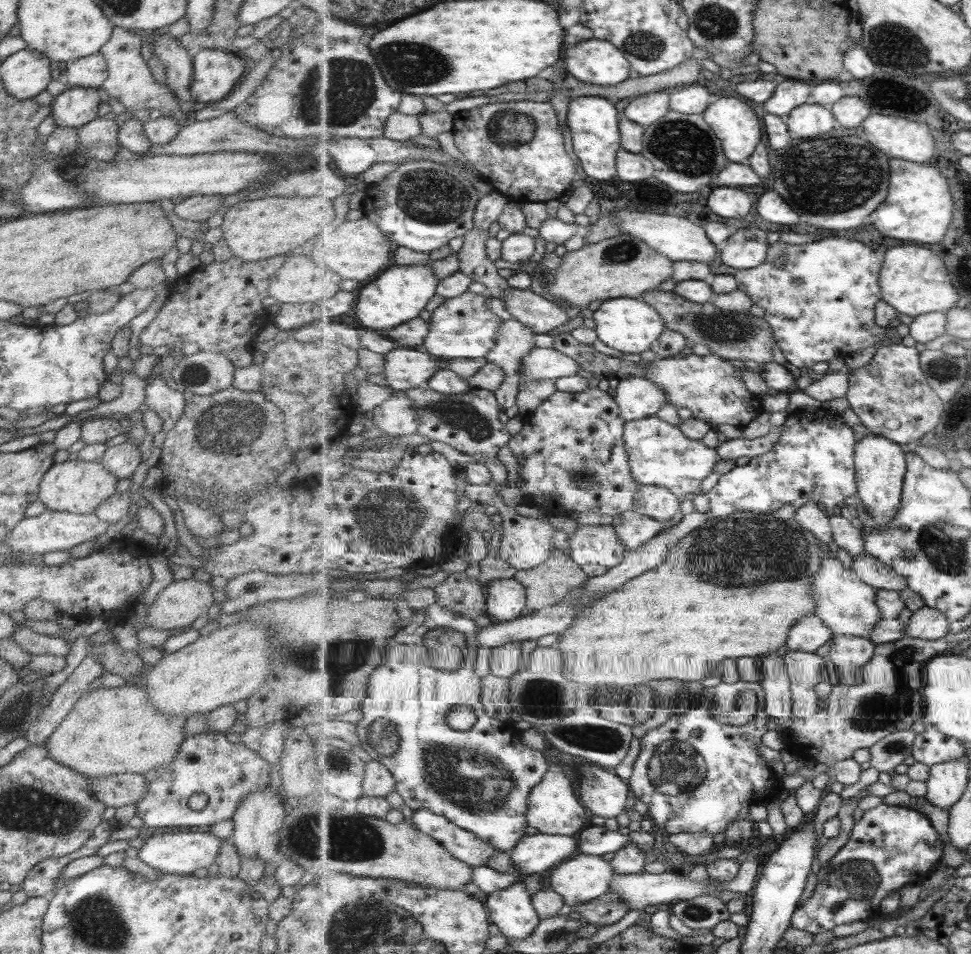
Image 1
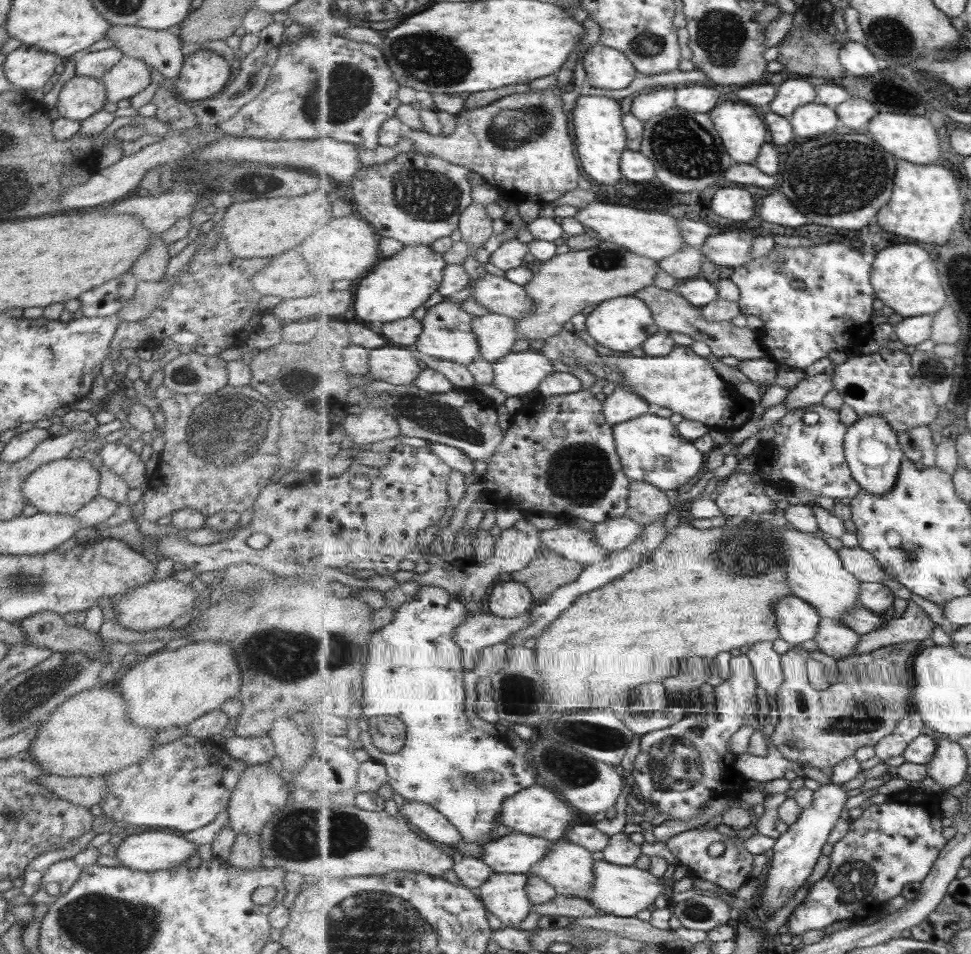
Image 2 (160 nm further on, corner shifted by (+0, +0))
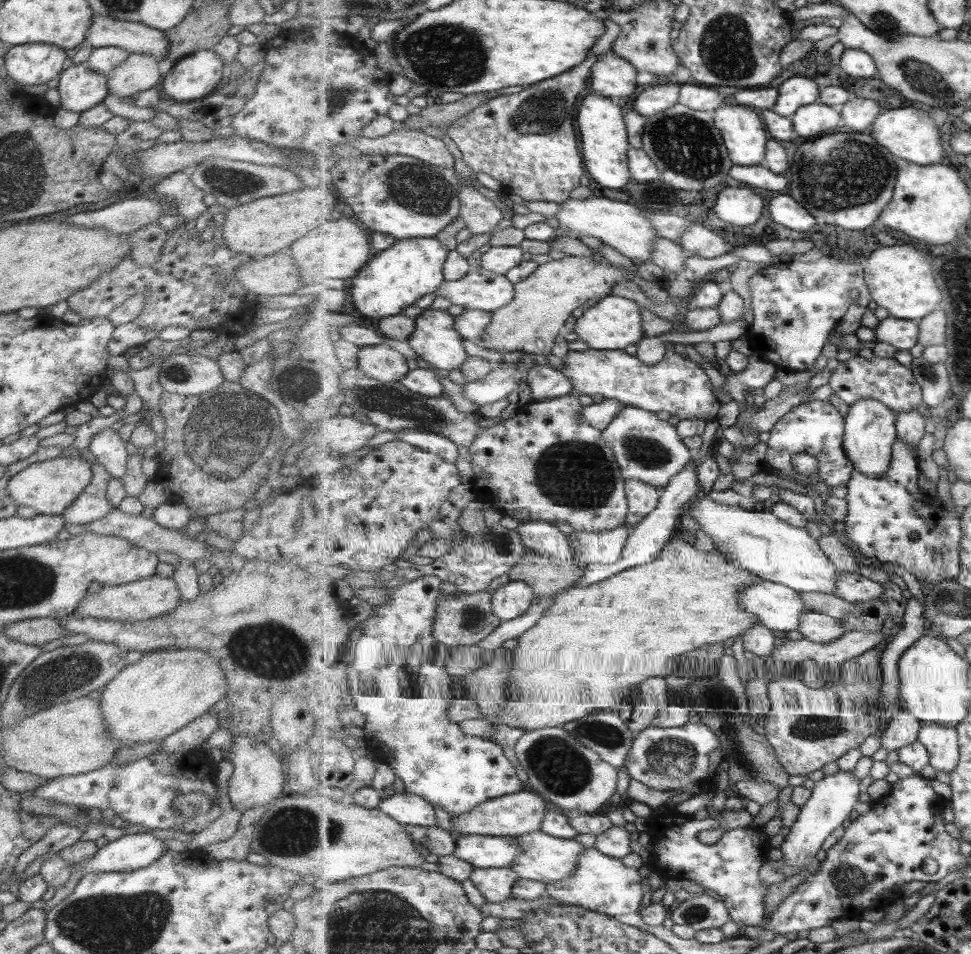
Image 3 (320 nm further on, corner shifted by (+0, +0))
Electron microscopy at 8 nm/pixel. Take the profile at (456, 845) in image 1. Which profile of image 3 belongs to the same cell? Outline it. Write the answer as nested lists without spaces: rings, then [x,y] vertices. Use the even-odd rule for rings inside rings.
[[[405,790],[382,797],[377,807],[389,816],[394,817],[401,825],[407,826],[436,826],[435,808],[425,798]]]

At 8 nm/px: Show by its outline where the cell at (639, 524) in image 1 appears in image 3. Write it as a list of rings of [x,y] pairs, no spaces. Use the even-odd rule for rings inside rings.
[[[625,526],[599,532],[573,531],[569,537],[572,552],[575,553],[573,561],[584,567],[592,563],[618,563],[630,534],[631,530]]]

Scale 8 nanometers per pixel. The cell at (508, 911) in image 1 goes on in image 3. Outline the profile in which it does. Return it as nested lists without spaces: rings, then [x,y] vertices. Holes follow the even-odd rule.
[[[475,868],[470,880],[487,901],[501,902],[512,897],[512,888],[520,876],[511,868]]]

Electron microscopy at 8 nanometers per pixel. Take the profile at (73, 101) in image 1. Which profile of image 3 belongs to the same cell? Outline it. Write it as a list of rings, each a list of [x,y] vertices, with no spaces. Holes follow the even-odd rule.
[[[68,63],[60,75],[56,87],[59,107],[67,112],[81,114],[101,104],[108,95],[105,75],[91,71],[86,63],[77,66]]]

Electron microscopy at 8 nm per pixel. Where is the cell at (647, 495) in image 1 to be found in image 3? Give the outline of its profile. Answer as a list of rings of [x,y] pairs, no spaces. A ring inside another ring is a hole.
[[[626,479],[626,493],[629,500],[627,524],[636,527],[649,513],[657,508],[660,492],[656,486],[646,482]]]

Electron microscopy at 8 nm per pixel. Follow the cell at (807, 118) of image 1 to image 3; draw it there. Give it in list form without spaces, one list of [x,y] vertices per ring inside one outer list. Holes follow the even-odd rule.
[[[817,102],[803,106],[795,113],[794,128],[801,136],[827,136],[843,128],[844,119],[840,109]]]

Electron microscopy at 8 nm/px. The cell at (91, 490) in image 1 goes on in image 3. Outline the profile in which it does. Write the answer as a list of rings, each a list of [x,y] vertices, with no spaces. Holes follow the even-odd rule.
[[[79,456],[52,458],[31,463],[23,470],[16,472],[7,481],[6,491],[11,500],[18,506],[30,506],[43,515],[60,515],[63,509],[89,484],[92,472],[91,462],[82,460]]]

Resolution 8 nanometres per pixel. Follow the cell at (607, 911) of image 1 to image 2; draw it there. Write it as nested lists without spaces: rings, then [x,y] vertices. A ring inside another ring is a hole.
[[[562,894],[555,895],[553,900],[545,904],[533,905],[531,911],[543,916],[572,916],[575,919],[605,914],[583,896],[574,897]]]

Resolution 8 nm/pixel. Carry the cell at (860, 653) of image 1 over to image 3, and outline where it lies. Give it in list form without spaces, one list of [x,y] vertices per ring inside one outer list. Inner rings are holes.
[[[809,611],[803,614],[798,632],[803,638],[818,643],[826,643],[840,637],[845,631],[837,618]]]

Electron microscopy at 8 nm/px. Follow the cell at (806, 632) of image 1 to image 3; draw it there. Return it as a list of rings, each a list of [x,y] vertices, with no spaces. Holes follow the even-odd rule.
[[[763,579],[759,584],[751,584],[751,586],[743,588],[740,593],[739,603],[743,606],[743,610],[757,615],[759,621],[777,635],[791,632],[791,630],[797,631],[803,614],[809,612],[805,603],[803,603],[803,599],[801,599],[801,594],[783,584],[777,584],[769,580]]]

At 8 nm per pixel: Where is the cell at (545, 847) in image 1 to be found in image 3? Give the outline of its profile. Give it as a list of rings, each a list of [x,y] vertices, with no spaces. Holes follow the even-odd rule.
[[[465,835],[456,838],[457,848],[454,855],[475,868],[512,868],[512,862],[520,851],[517,837],[512,836],[483,836]]]

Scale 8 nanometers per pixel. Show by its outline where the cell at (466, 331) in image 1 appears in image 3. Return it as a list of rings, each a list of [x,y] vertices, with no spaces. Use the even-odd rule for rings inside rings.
[[[425,309],[415,319],[416,329],[408,342],[417,356],[440,373],[461,368],[469,356],[461,341],[465,338],[456,327],[456,317],[445,309]]]

